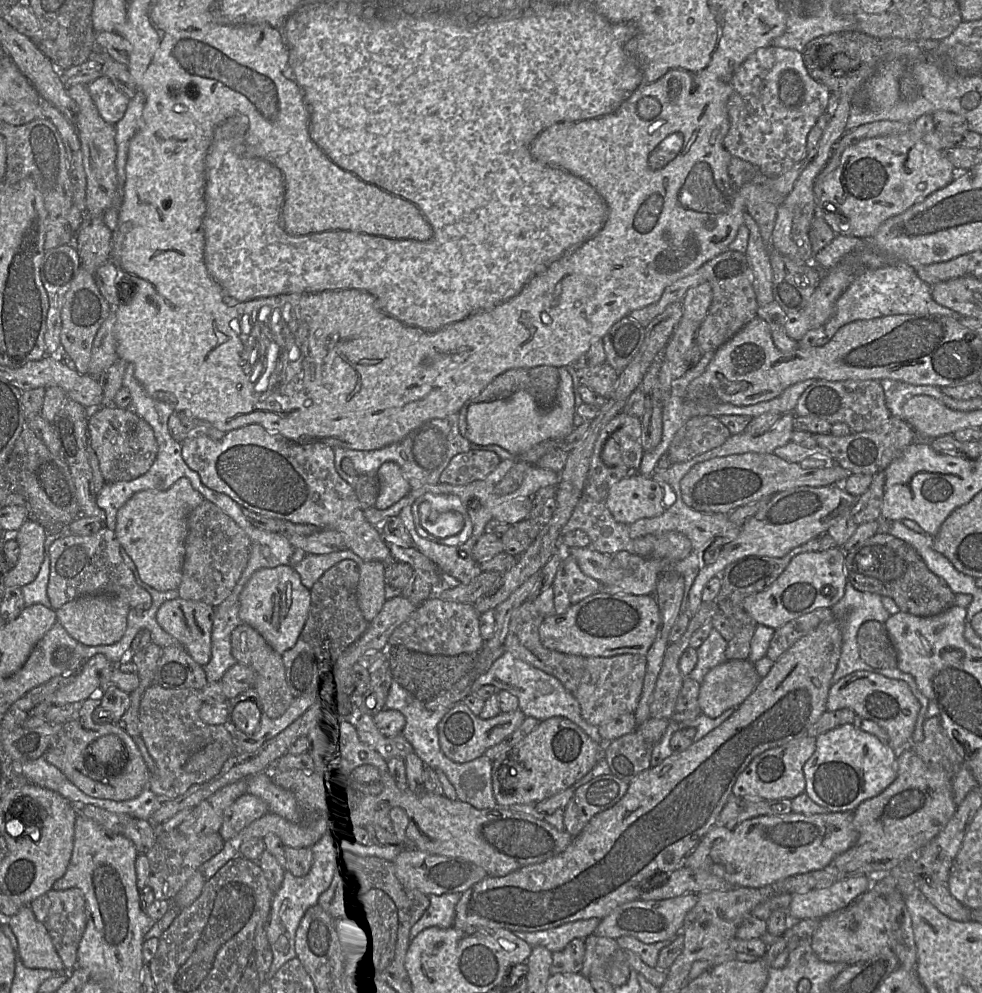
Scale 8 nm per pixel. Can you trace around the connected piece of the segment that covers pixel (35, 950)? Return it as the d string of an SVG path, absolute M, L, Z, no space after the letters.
M23 906L16 915L11 917L9 926L17 938L19 955L26 968L60 972L65 970L46 927L36 919L33 910L29 906Z

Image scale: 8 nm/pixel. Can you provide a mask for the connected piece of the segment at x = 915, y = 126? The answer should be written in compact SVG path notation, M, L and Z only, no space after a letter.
M922 115L902 134L881 136L859 141L844 149L838 166L824 180L816 179L816 217L822 217L836 235L870 239L889 218L905 212L938 189L947 186L956 176L953 164L943 154L924 141L924 136L935 131L932 115Z

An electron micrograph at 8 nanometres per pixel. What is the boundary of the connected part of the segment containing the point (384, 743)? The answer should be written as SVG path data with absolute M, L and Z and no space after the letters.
M362 714L357 720L364 741L376 750L385 760L402 758L414 752L412 745L402 734L386 737L377 729L373 716Z

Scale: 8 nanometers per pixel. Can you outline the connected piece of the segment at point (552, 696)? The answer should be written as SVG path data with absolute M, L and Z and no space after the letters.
M509 652L498 657L489 670L479 676L472 685L471 693L475 693L484 685L493 685L499 690L507 690L518 698L519 707L526 717L544 721L551 717L564 717L578 725L593 741L605 746L599 735L598 727L588 724L581 716L580 705L573 694L554 676L515 658Z

